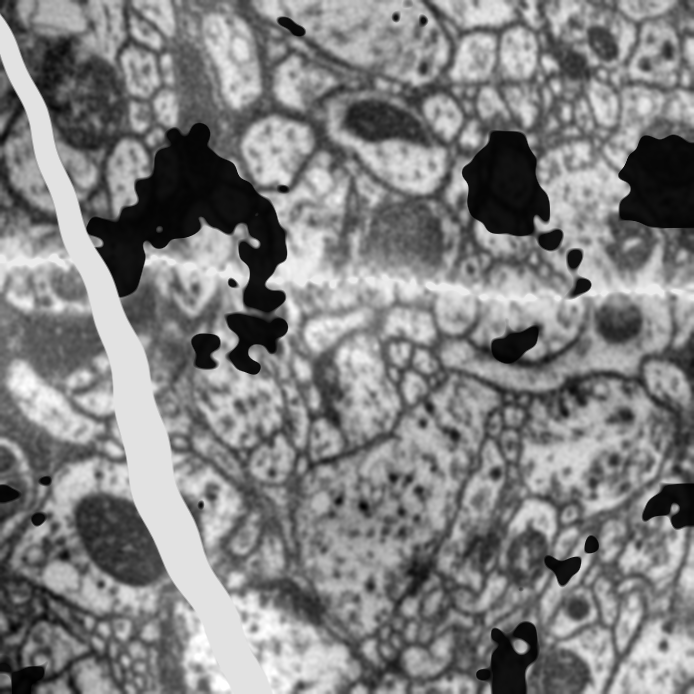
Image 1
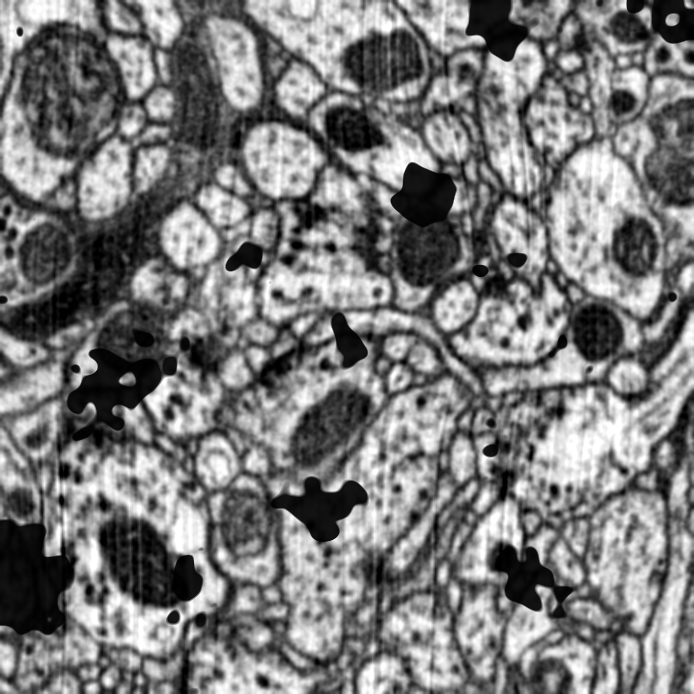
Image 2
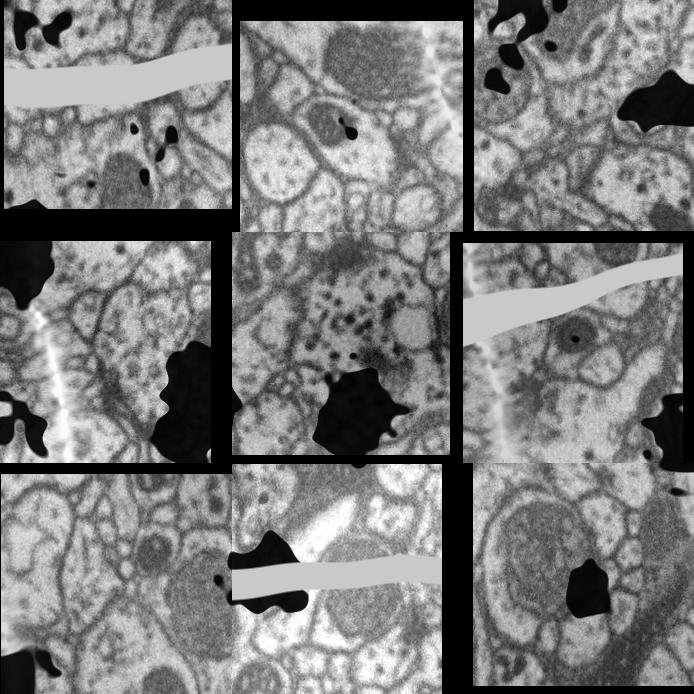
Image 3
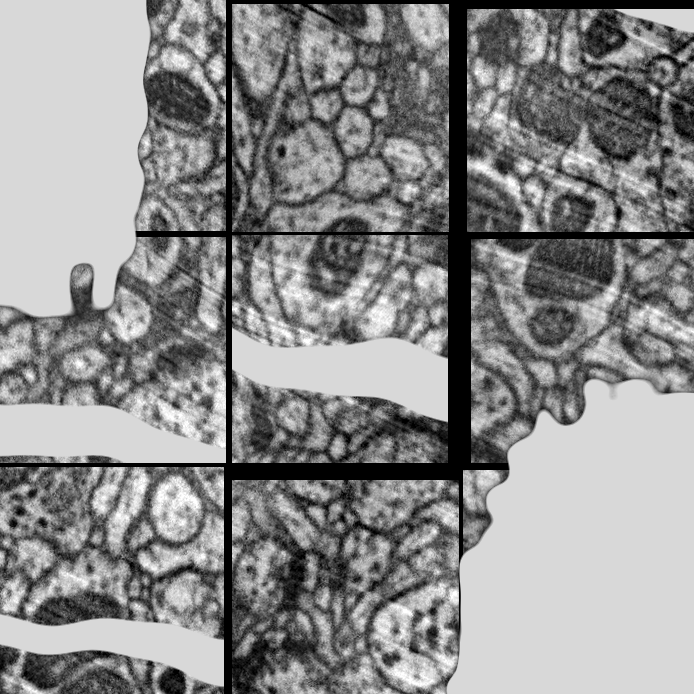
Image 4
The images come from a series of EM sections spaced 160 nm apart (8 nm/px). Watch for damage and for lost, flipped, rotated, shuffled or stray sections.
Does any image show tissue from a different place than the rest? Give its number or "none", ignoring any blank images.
none

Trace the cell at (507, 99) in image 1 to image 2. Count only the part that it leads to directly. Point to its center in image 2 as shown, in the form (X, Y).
(555, 130)

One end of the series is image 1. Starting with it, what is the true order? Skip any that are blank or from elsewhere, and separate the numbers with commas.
1, 2, 3, 4

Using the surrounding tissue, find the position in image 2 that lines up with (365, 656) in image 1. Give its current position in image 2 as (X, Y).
(334, 666)

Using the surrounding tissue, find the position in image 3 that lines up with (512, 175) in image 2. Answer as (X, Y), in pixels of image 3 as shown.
(31, 620)

